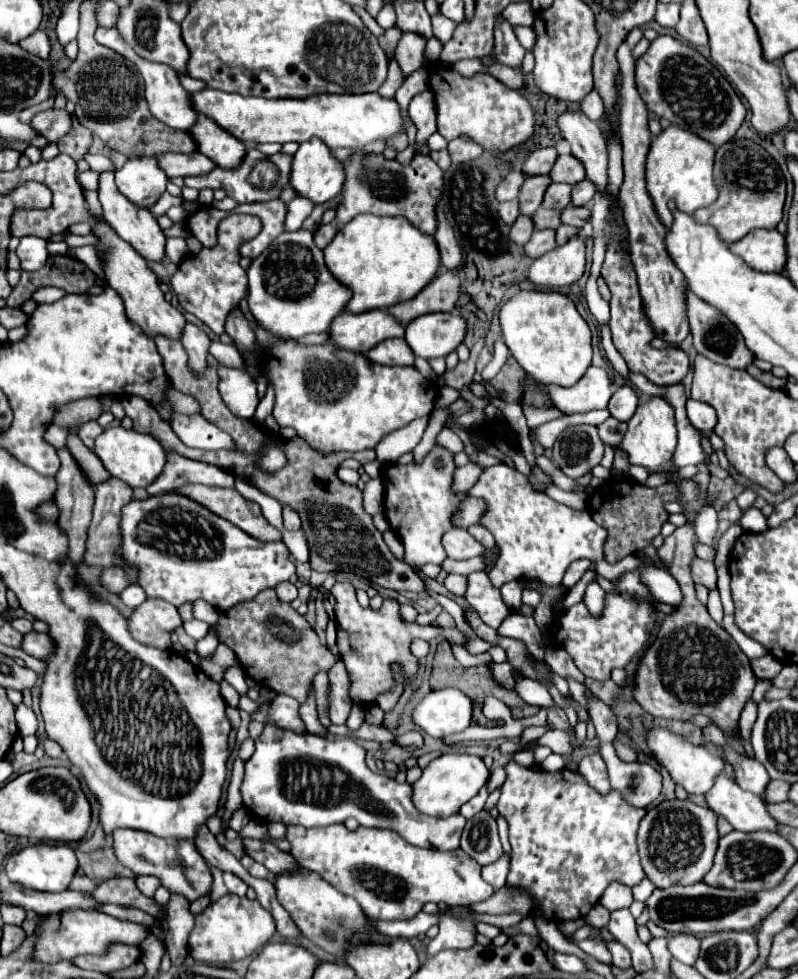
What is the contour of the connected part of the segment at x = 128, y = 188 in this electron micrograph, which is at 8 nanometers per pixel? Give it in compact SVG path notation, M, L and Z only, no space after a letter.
M131 157L123 169L115 173L117 189L137 207L151 209L165 193L167 177L153 157Z

